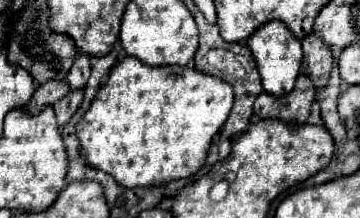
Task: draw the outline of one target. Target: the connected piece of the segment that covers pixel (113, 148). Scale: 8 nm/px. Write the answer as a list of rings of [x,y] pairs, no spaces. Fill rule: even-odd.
[[[130,55],[112,67],[108,79],[106,85],[98,89],[82,121],[78,121],[76,125],[80,151],[90,167],[114,175],[114,179],[122,183],[122,187],[134,189],[134,187],[154,187],[170,183],[174,179],[190,177],[206,163],[212,137],[224,125],[234,103],[230,83],[200,73],[192,67],[180,65],[150,67]]]

